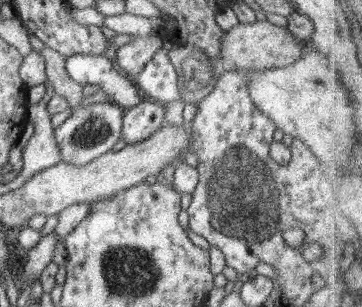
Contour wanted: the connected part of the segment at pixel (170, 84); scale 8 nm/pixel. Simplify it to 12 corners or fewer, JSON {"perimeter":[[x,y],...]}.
{"perimeter":[[162,38],[157,54],[136,83],[156,102],[191,100],[180,92],[180,72]]}

